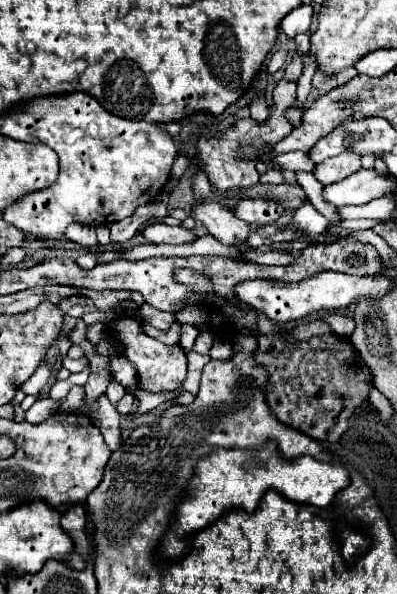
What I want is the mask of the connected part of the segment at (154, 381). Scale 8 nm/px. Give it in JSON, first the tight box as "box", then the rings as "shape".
{"box":[109,315,187,393],"shape":[[[119,315],[119,317],[115,317],[115,321],[111,323],[109,329],[111,329],[113,339],[117,339],[117,343],[123,343],[123,355],[135,365],[135,369],[139,373],[139,383],[145,391],[159,393],[159,391],[177,389],[183,383],[185,373],[187,373],[187,355],[185,355],[185,351],[179,345],[169,347],[165,343],[159,343],[153,337],[143,335],[139,331],[139,327],[141,327],[141,321],[137,317]]]}

